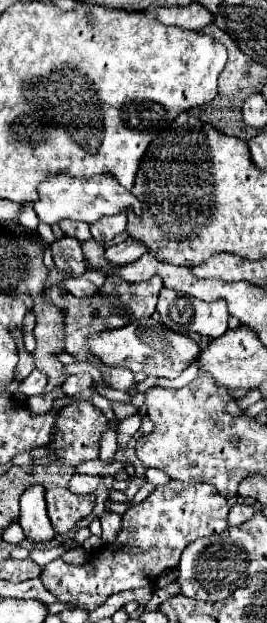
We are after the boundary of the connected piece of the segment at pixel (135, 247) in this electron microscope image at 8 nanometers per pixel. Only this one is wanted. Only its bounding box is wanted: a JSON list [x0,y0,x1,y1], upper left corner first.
[106,236,150,264]

